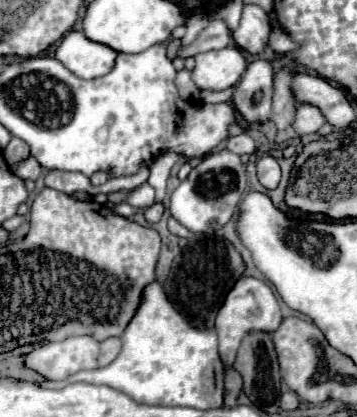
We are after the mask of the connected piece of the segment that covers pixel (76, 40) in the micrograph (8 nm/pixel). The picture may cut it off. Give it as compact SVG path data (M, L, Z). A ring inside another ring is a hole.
M69 31L57 45L55 59L61 61L71 73L83 79L93 79L113 69L117 53L101 43L89 41L81 31Z

